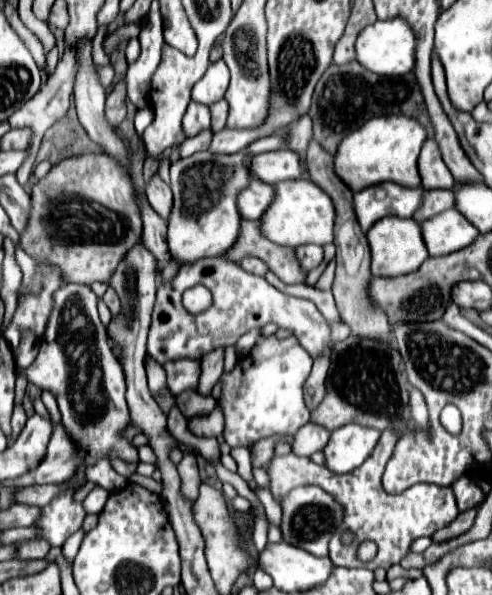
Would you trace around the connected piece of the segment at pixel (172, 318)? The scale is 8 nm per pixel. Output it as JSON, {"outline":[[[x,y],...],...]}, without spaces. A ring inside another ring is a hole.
{"outline":[[[225,256],[201,258],[191,264],[183,264],[171,282],[159,286],[153,308],[153,320],[149,328],[147,354],[159,364],[179,358],[199,360],[219,346],[233,346],[239,340],[239,336],[253,328],[261,328],[269,322],[277,324],[279,328],[291,330],[299,344],[313,358],[317,354],[327,354],[331,348],[329,326],[313,302],[279,292],[263,276],[245,272],[237,262],[231,262]],[[197,284],[211,290],[213,304],[201,314],[189,314],[183,308],[181,296],[187,288],[193,288]]]}

